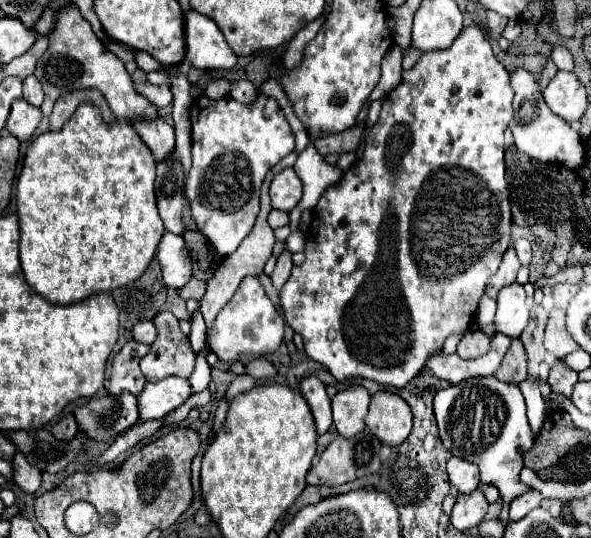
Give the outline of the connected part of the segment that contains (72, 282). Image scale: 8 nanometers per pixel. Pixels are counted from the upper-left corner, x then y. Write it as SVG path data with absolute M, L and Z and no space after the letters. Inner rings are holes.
M80 104L72 118L58 130L58 132L44 132L38 138L32 140L22 172L18 176L16 184L16 214L20 220L20 264L26 276L26 282L48 302L52 304L74 304L78 300L84 300L96 292L108 292L112 288L126 286L128 282L136 280L144 274L148 264L154 258L156 244L160 242L164 234L164 224L156 210L156 194L154 194L154 178L156 178L156 162L152 158L152 152L142 142L142 138L136 134L132 124L128 122L104 122L98 108L92 104Z

